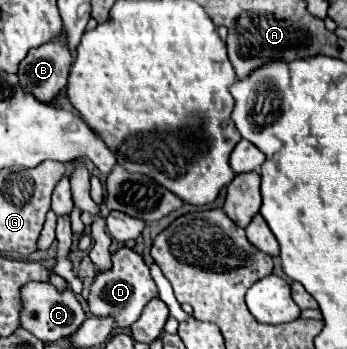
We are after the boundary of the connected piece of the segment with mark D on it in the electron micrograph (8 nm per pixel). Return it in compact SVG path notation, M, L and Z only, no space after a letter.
M119 247L115 253L111 253L111 263L111 269L97 271L89 289L87 307L93 317L113 317L121 329L129 329L139 319L143 307L151 299L159 297L159 289L149 273L147 263L131 247Z

